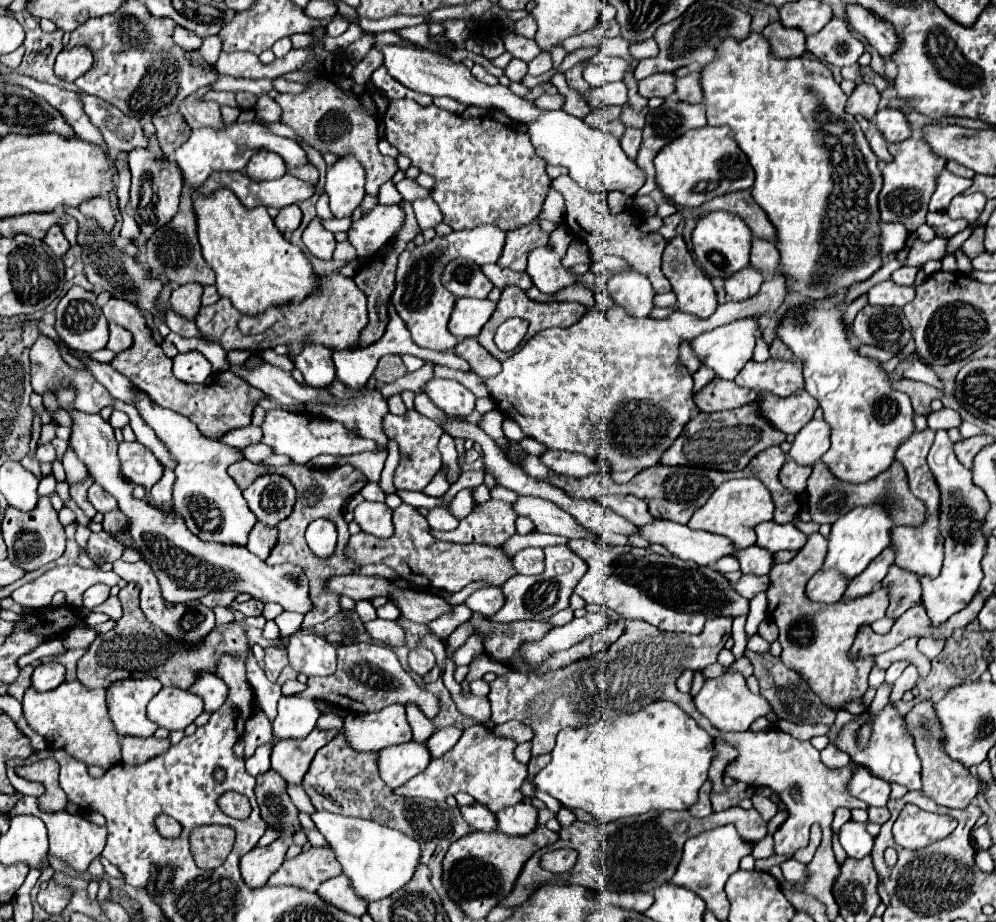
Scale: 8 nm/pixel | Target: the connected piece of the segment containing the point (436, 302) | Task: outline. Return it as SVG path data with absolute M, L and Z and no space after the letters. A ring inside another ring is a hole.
M475 226L473 230L451 232L443 238L435 236L431 242L425 242L423 246L417 246L411 252L405 250L401 254L397 266L397 288L391 296L391 302L409 328L415 344L431 350L453 350L457 346L457 338L447 330L447 322L455 306L455 296L441 286L441 272L445 264L455 260L457 256L469 258L479 266L497 262L505 246L505 236L507 232L499 230L497 226Z

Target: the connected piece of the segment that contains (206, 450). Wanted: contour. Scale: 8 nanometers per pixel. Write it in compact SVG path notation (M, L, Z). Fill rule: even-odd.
M141 390L137 392L137 410L141 418L155 430L159 440L169 448L169 452L177 460L173 504L177 508L177 514L185 520L187 528L195 536L199 536L203 542L247 546L247 534L255 526L257 518L253 516L245 498L241 496L239 486L227 474L227 466L231 462L243 460L241 452L217 440L213 442L211 438L205 438L189 418L175 414L173 410L165 410L157 406Z

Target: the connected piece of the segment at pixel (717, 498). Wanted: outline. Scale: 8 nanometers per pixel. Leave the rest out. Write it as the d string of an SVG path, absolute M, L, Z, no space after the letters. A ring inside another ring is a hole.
M735 478L723 482L711 494L711 498L691 516L687 526L693 530L727 536L733 540L733 544L737 544L737 548L747 548L755 544L755 526L765 520L773 520L773 500L767 486L757 478Z

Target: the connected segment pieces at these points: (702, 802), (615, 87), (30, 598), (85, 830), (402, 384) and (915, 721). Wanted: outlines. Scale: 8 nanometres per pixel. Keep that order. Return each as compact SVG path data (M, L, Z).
M705 782L699 790L699 800L689 808L689 812L697 818L709 816L711 814L711 804L709 804L709 792L711 792L711 782Z
M613 82L603 88L591 88L587 102L591 108L601 108L601 104L607 108L607 106L621 106L625 98L627 98L625 82Z
M55 566L41 574L37 580L19 586L11 598L21 606L31 608L49 608L55 592L63 592L67 596L67 606L77 608L83 604L83 592L93 584L115 586L119 576L115 572L95 570L95 568L79 568L79 566Z
M21 796L17 800L17 804L9 810L9 816L15 816L15 814L33 814L33 816L41 818L45 822L47 834L49 834L49 854L71 864L77 872L87 870L89 864L102 853L106 845L108 833L105 826L91 824L89 820L85 820L81 816L71 816L67 812L43 812L39 808L37 798L33 798L33 796Z
M427 362L425 368L417 370L417 372L411 372L411 374L405 374L403 378L397 378L395 382L389 382L381 388L381 394L385 396L386 399L393 394L401 394L405 390L409 392L425 392L425 384L433 378L433 364Z
M925 700L919 702L907 716L905 716L907 728L915 738L915 748L917 748L917 756L923 764L921 768L921 782L923 782L923 792L925 796L929 796L931 800L935 800L941 806L947 808L965 808L969 806L977 792L979 792L979 782L969 774L967 768L961 768L961 764L957 764L955 760L949 760L949 756L945 756L945 752L941 752L941 728L937 724L937 716L933 712L933 702Z

